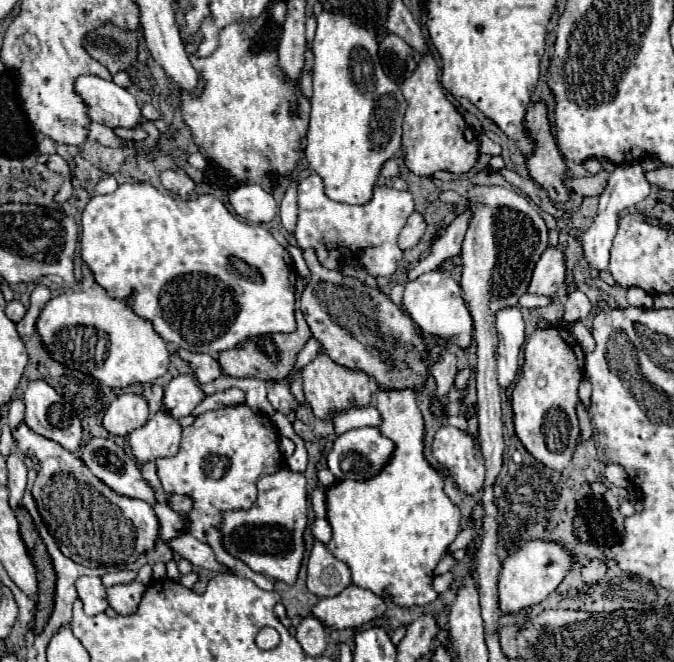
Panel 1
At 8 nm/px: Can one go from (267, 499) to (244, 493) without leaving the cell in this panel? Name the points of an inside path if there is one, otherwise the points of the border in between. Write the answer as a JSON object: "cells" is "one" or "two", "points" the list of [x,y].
{"cells":"two","points":[[222,543],[220,529],[218,528],[221,513],[250,508],[257,498],[257,481],[259,477],[264,474],[278,472],[278,470],[286,466]]}

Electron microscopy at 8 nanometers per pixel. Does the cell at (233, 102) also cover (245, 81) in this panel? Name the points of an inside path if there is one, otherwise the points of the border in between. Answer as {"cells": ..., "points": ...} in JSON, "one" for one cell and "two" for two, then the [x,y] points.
{"cells":"one","points":[[245,104]]}

